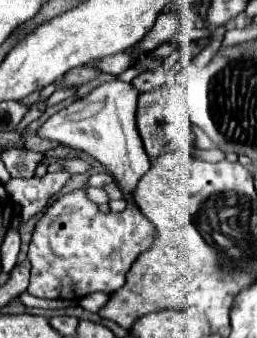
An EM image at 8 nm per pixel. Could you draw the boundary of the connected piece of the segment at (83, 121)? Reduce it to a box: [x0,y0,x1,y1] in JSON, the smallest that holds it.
[38,80,150,198]

